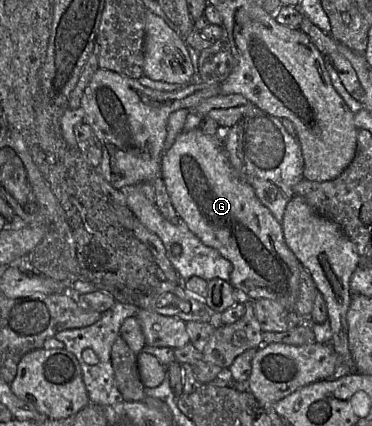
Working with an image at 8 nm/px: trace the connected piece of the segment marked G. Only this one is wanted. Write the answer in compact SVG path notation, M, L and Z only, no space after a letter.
M201 128L182 131L173 145L162 155L161 176L166 184L176 213L205 245L217 249L233 266L230 284L243 298L275 300L290 310L300 292L302 263L284 240L281 223L265 207L253 187L231 165L224 147L223 136L207 135Z

